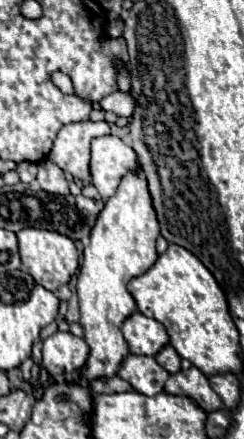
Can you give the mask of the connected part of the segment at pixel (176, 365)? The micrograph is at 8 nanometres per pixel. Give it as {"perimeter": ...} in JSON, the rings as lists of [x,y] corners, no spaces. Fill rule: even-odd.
{"perimeter":[[[168,344],[168,346],[164,346],[158,354],[156,354],[156,360],[158,360],[158,364],[162,366],[162,368],[166,368],[170,374],[176,374],[178,370],[180,370],[180,356],[178,356],[178,352]]]}

